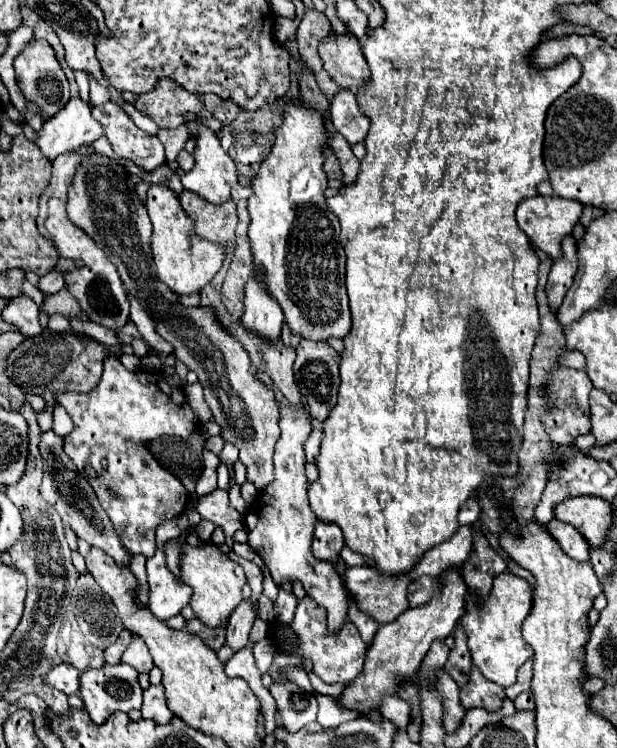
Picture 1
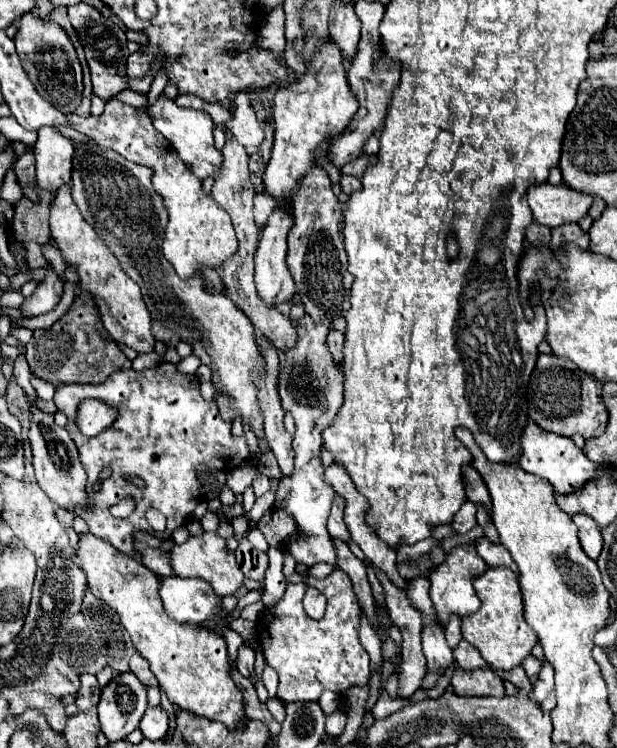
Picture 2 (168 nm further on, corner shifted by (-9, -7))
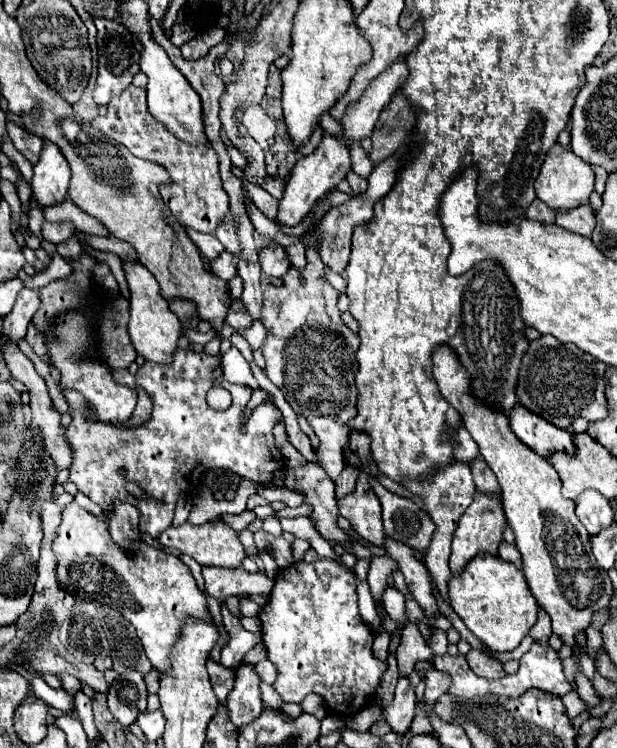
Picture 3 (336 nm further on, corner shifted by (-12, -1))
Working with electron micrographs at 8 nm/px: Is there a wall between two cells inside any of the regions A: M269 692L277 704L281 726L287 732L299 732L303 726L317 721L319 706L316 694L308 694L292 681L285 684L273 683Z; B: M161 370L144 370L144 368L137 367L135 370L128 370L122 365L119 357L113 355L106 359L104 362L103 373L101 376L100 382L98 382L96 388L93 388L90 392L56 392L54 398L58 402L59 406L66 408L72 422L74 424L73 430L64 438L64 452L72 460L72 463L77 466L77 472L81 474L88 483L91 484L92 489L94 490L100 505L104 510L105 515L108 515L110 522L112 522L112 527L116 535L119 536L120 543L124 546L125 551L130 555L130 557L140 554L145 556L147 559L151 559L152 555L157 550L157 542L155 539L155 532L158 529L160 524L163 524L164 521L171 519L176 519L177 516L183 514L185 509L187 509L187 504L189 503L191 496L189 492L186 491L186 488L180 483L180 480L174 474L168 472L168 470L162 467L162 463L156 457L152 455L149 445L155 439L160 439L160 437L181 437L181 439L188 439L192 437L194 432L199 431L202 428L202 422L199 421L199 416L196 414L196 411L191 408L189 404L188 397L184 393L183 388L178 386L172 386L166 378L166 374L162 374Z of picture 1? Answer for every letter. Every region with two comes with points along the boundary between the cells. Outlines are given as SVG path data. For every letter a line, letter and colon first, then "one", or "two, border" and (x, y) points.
A: one
B: one

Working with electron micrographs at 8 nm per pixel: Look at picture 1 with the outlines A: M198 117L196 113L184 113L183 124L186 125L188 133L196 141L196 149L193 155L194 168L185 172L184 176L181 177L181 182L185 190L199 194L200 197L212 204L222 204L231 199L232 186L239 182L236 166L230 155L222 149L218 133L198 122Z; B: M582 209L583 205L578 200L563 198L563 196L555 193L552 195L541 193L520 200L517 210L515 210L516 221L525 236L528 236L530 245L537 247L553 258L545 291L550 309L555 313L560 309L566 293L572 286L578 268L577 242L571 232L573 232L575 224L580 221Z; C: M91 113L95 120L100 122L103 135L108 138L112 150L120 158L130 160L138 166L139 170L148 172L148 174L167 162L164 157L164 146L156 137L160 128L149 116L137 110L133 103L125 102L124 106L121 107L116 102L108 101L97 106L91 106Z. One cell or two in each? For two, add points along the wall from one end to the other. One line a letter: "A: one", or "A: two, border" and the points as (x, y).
A: one
B: two, border (570, 233), (560, 241), (560, 254), (553, 259)
C: two, border (123, 107), (122, 109), (141, 129), (155, 135)

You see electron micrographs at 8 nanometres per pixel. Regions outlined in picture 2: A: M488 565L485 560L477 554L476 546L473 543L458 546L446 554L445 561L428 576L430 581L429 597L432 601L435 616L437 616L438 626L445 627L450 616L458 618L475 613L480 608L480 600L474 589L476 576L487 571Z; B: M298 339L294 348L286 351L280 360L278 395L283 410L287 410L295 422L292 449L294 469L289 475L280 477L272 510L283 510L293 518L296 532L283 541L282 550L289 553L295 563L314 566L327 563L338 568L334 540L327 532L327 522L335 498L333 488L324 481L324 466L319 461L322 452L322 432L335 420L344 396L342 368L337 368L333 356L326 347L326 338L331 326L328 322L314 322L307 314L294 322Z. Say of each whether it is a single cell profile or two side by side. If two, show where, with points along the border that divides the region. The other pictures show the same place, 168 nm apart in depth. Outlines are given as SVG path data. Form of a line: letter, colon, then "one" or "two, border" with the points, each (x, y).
A: one
B: one

